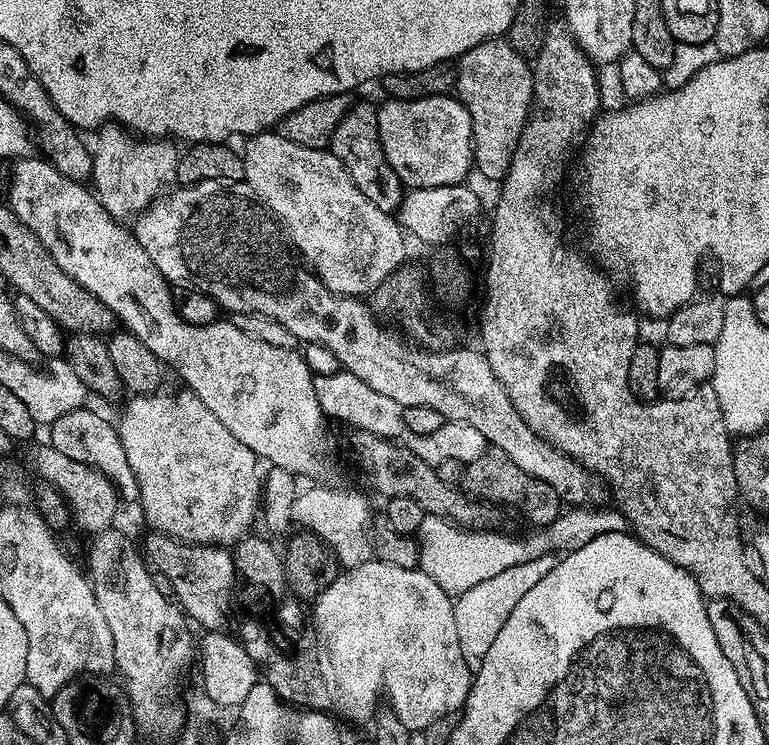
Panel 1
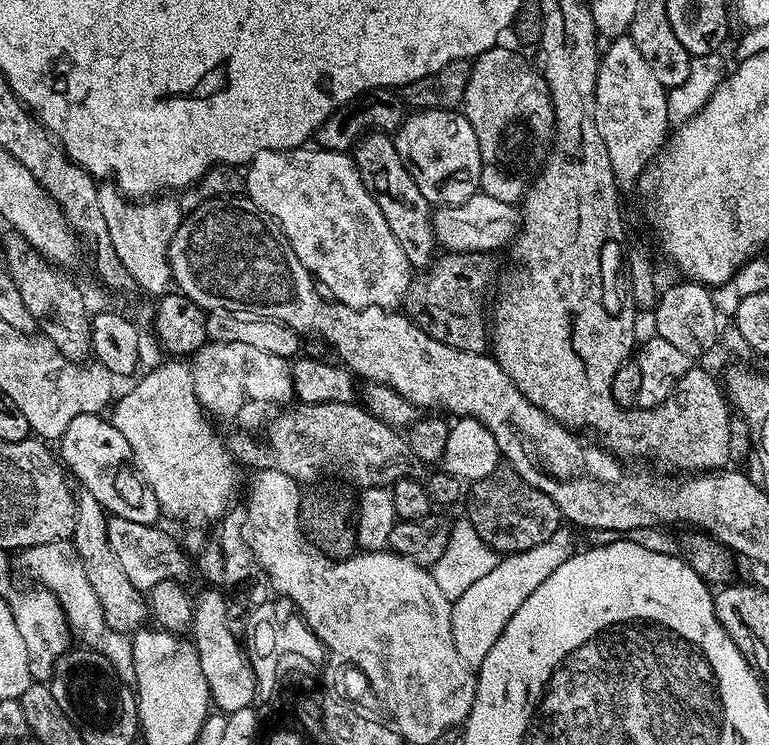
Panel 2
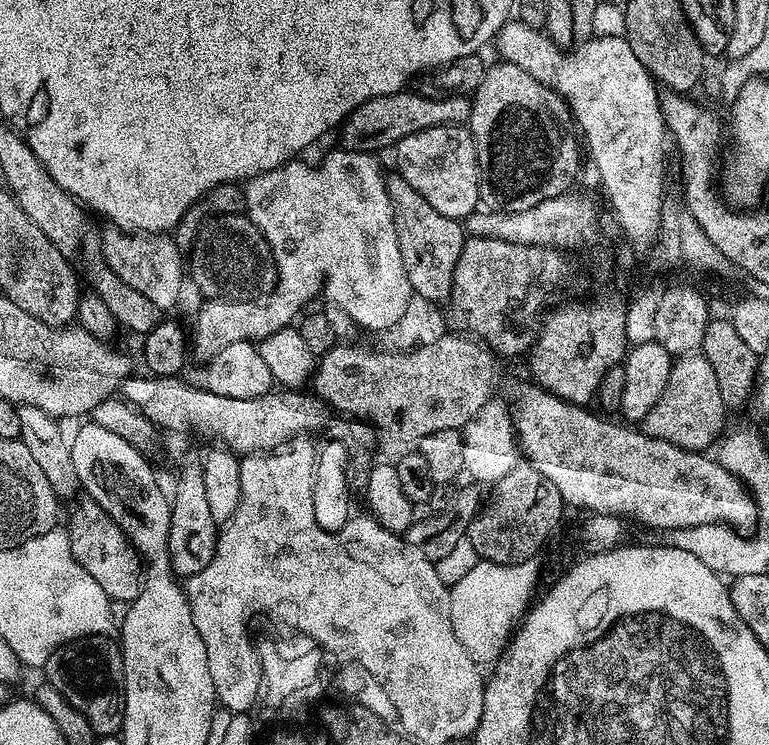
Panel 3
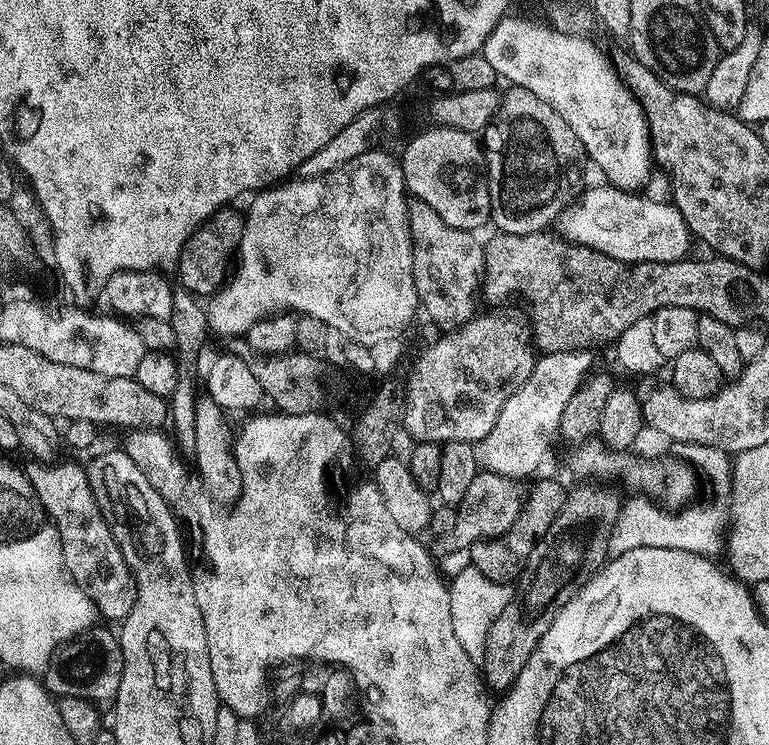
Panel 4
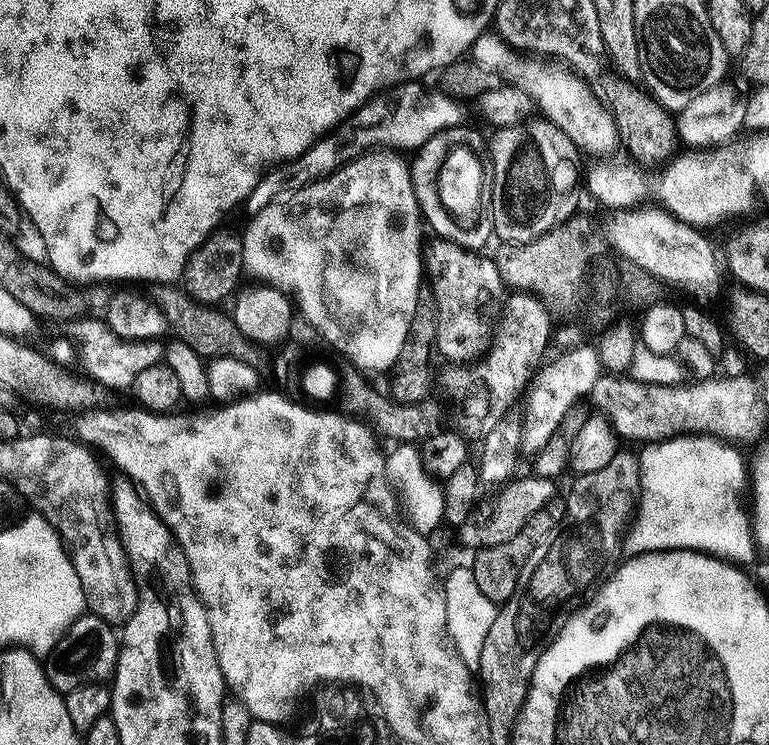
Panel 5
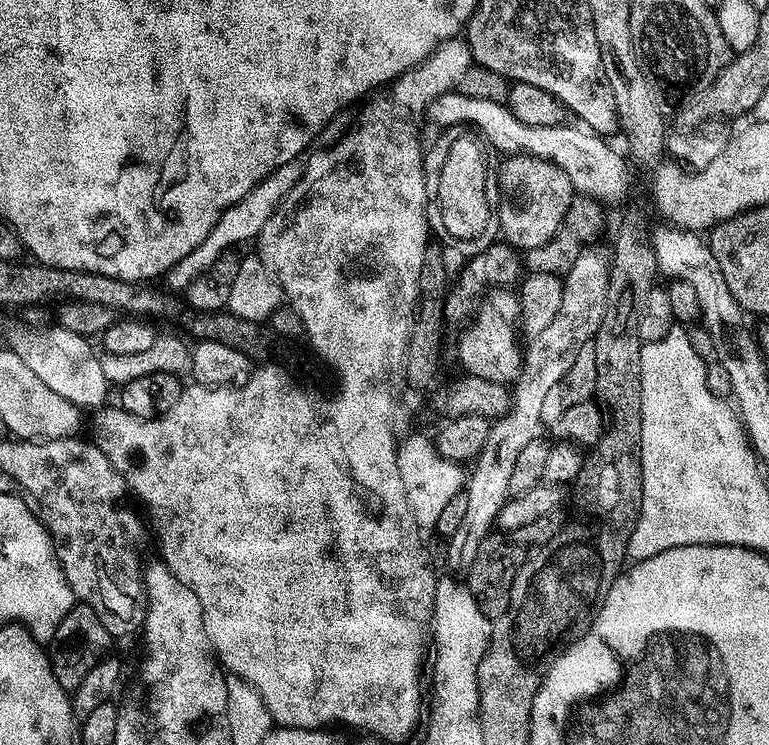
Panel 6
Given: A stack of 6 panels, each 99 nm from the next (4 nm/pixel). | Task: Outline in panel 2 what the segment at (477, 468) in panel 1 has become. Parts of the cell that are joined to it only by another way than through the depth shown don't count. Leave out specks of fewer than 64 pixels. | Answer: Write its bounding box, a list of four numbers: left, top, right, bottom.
[466,466,562,554]

